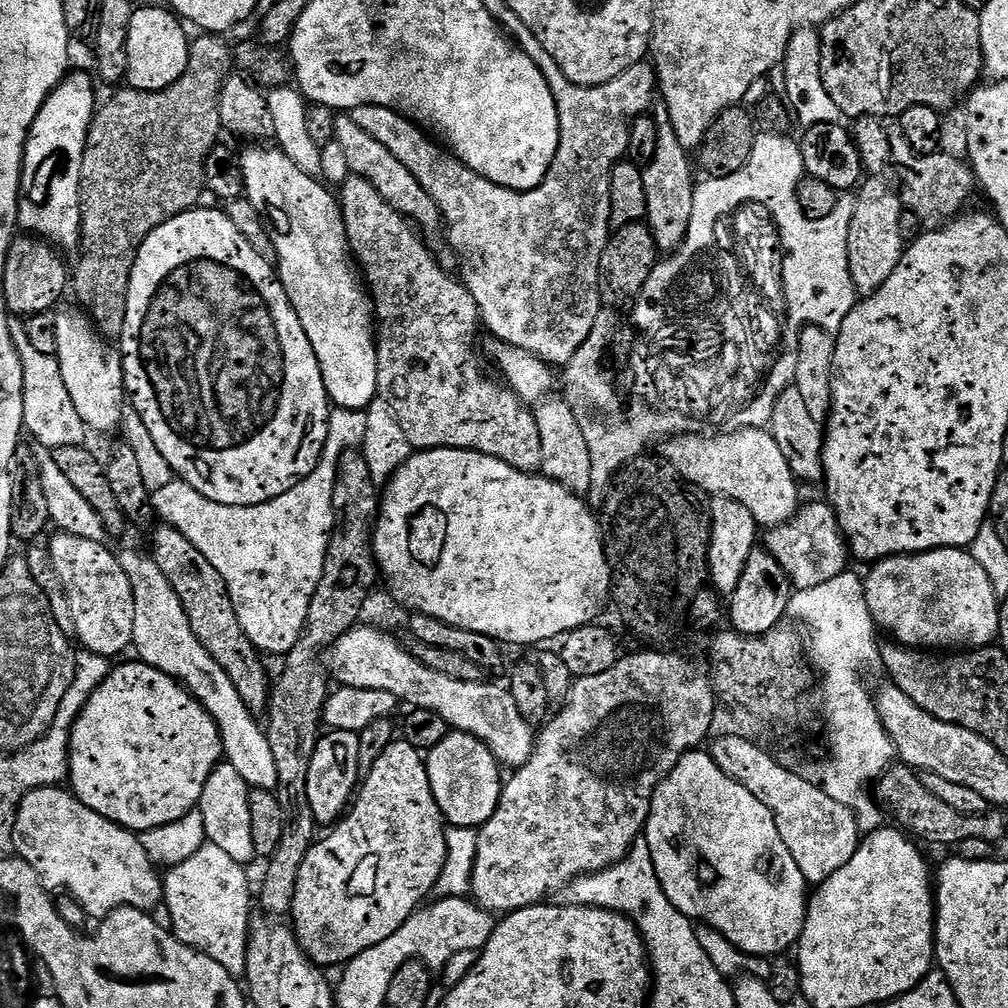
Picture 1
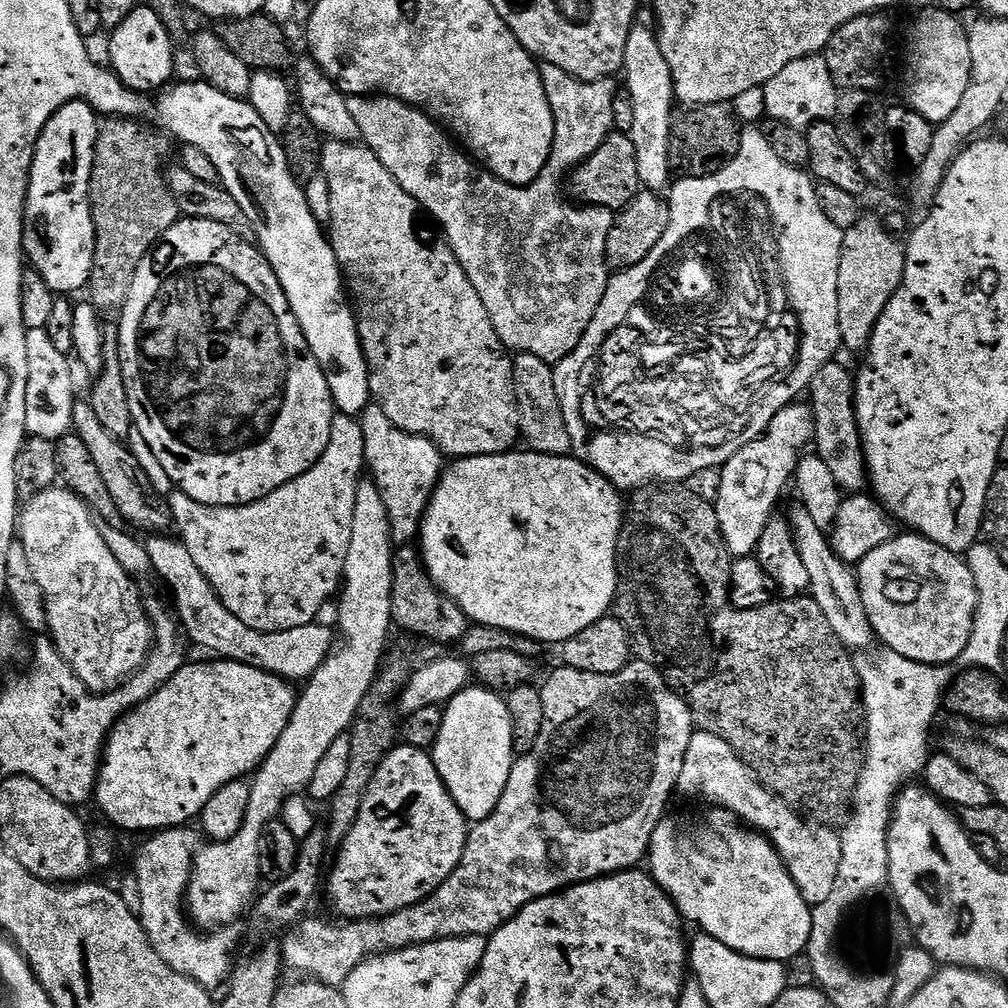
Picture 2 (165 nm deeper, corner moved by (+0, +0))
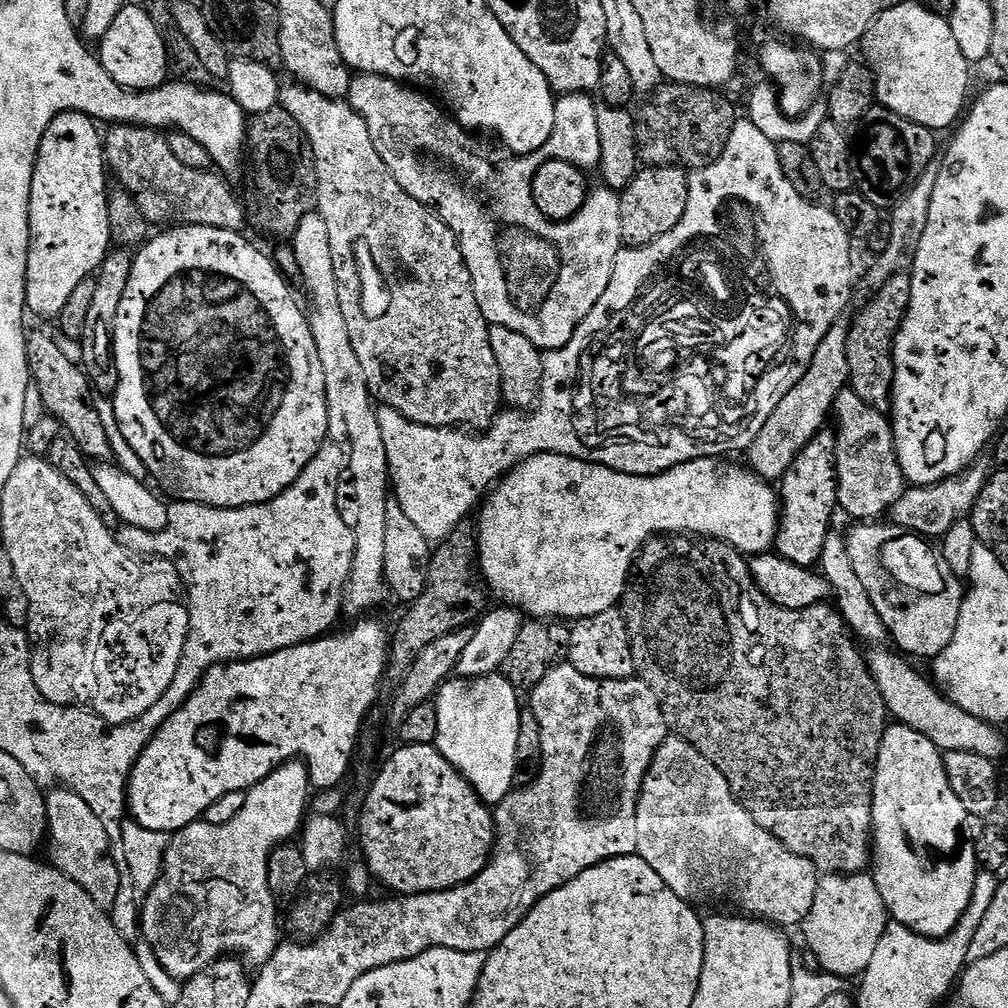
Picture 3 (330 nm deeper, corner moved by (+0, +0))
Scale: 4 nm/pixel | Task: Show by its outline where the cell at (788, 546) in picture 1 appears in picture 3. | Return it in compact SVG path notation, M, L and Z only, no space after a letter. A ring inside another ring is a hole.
M984 454L977 456L976 461L969 468L965 468L959 476L952 476L937 484L905 487L898 502L894 502L894 506L890 509L891 523L903 531L914 533L916 536L947 537L949 530L971 513L973 506L978 502L978 494L982 494L988 477L994 471L993 461L989 457L987 460L986 457L987 455Z

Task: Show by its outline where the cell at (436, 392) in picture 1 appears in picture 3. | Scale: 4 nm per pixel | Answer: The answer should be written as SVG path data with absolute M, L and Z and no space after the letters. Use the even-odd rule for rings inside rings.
M292 82L289 88L281 87L279 107L285 108L290 118L302 126L316 159L316 203L330 233L338 302L373 401L398 410L398 414L422 426L491 428L502 408L498 358L490 350L490 325L478 306L478 298L474 298L470 270L454 234L433 209L410 198L398 186L394 174L390 174L386 162L374 150L366 122L362 122L347 99L326 98L318 90Z

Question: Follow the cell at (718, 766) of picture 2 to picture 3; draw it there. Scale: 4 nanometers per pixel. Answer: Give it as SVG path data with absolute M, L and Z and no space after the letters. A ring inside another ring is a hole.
M675 734L669 735L654 754L646 778L642 782L638 806L638 846L636 855L641 856L682 898L693 906L700 904L737 904L745 917L767 922L781 929L789 930L803 925L810 906L814 906L814 894L818 890L821 877L818 870L806 858L794 854L774 834L762 830L754 818L741 806L730 790L730 782L712 765L702 758L690 742Z

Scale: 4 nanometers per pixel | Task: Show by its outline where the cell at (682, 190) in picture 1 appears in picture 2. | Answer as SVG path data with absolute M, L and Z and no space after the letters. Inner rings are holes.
M633 26L630 30L630 38L626 38L622 77L624 76L625 82L628 83L626 91L634 106L634 126L630 135L634 142L634 150L638 150L639 180L647 191L661 193L669 187L673 175L670 166L670 134L672 133L672 121L674 119L672 104L674 105L676 100L676 91L670 74L670 66L666 66L666 58L662 58L662 46L658 46L655 31L651 27L640 27Z

